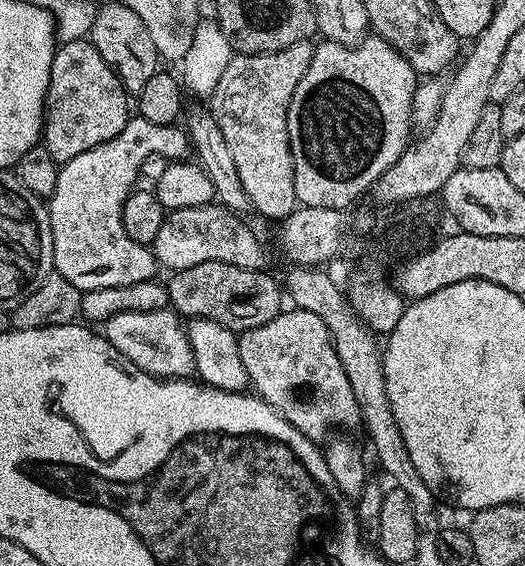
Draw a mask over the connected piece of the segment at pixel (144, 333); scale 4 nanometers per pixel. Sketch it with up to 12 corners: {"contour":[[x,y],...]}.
{"contour":[[174,310],[117,313],[101,325],[137,369],[157,379],[195,375]]}

